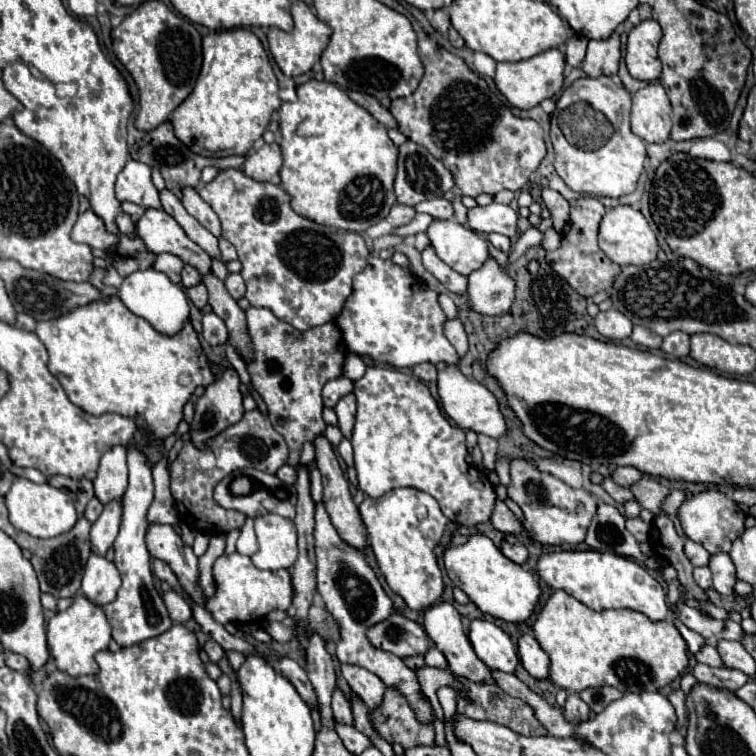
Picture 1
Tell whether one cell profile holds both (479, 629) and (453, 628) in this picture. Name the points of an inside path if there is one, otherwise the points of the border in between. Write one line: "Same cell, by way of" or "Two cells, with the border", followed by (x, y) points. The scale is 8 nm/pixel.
Two cells, with the border (467, 625), (466, 633), (472, 643), (476, 656), (491, 670)

